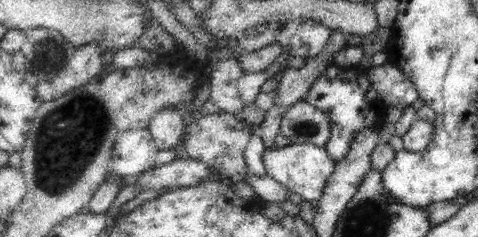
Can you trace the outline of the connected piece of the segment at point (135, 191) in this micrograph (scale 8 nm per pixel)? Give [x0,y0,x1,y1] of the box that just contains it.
[108,159,211,214]

